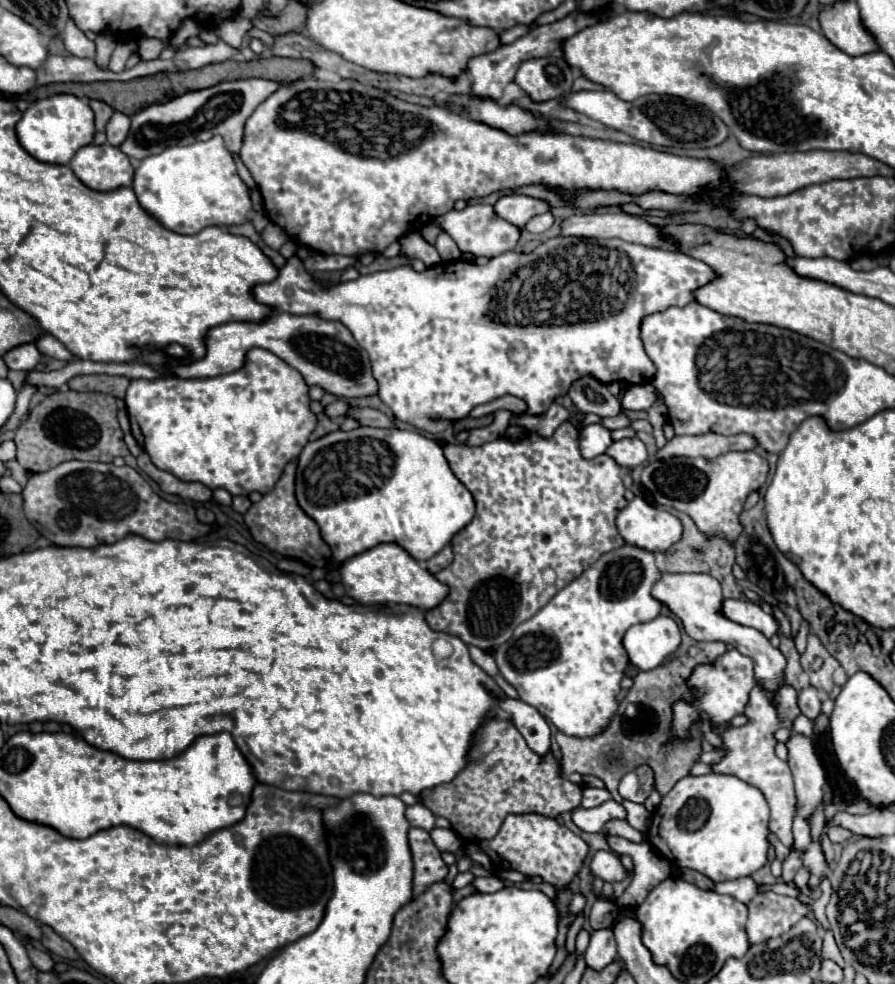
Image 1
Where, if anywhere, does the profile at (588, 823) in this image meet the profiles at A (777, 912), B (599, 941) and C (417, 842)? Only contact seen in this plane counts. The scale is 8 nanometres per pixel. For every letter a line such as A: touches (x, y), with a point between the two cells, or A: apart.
A: apart
B: apart
C: apart

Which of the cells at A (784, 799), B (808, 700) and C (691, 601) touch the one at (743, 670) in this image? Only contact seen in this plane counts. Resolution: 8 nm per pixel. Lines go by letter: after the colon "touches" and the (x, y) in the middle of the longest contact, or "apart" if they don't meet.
A: touches (747, 698)
B: apart
C: touches (751, 660)

